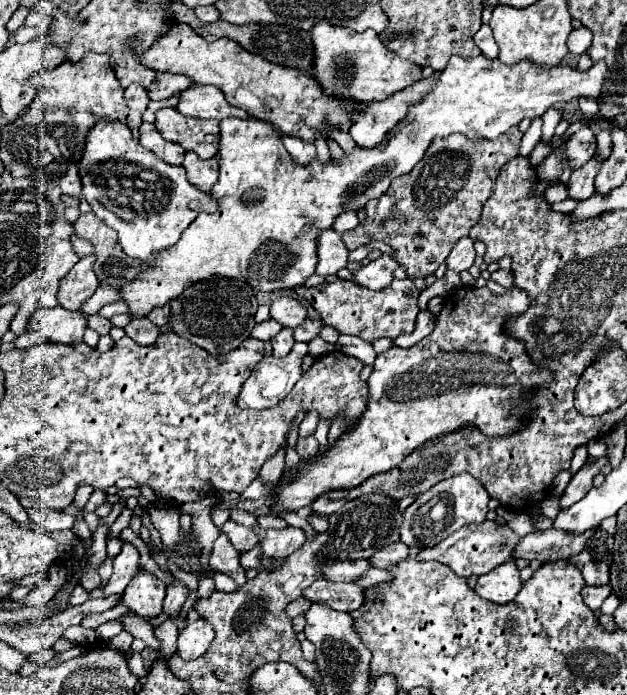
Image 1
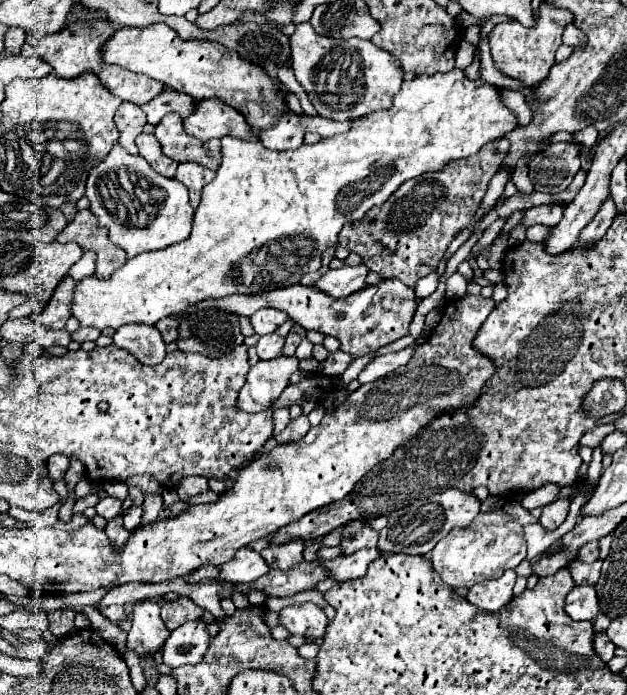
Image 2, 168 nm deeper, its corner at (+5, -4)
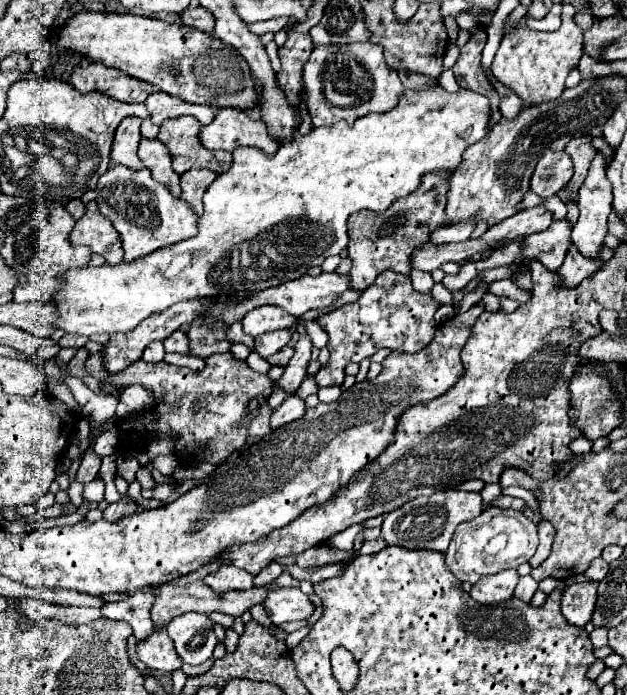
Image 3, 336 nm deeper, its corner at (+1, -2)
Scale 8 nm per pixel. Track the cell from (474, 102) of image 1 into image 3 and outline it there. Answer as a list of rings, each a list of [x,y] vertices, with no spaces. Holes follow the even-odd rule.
[[[430,86],[426,90],[420,90],[420,92],[412,92],[412,90],[406,90],[406,96],[400,98],[398,106],[386,114],[368,114],[364,118],[358,118],[358,122],[354,122],[354,126],[350,128],[346,122],[338,122],[334,126],[322,126],[322,128],[312,128],[310,134],[306,136],[300,136],[300,138],[294,138],[292,142],[286,142],[280,146],[280,150],[266,158],[266,154],[262,154],[262,150],[254,150],[254,148],[238,148],[232,152],[234,156],[234,162],[232,162],[232,168],[224,174],[220,174],[212,186],[206,190],[204,194],[204,212],[202,216],[198,218],[198,234],[190,240],[184,240],[180,244],[174,244],[174,246],[166,246],[162,250],[156,250],[154,254],[148,254],[146,258],[140,258],[138,262],[122,262],[122,264],[116,264],[116,266],[110,266],[110,264],[104,264],[100,268],[90,268],[90,266],[84,266],[84,268],[78,268],[78,270],[68,270],[62,274],[62,286],[52,294],[52,302],[58,310],[58,320],[54,322],[54,328],[60,328],[68,334],[82,334],[82,336],[92,336],[92,334],[114,334],[114,332],[128,332],[132,330],[134,326],[138,326],[142,320],[146,320],[148,316],[156,314],[156,312],[162,312],[166,310],[168,306],[176,304],[176,302],[182,302],[182,300],[192,300],[192,298],[210,298],[210,296],[218,296],[218,294],[228,294],[228,292],[238,292],[238,290],[264,290],[264,288],[270,288],[270,286],[278,286],[280,282],[290,282],[290,280],[296,280],[300,276],[306,274],[308,268],[312,266],[322,266],[322,262],[328,258],[328,256],[334,256],[334,254],[340,254],[346,244],[348,244],[348,236],[346,236],[346,222],[352,214],[356,214],[358,210],[374,210],[374,212],[384,212],[392,206],[392,202],[396,198],[402,198],[402,196],[408,196],[412,190],[416,190],[420,186],[420,180],[424,174],[430,174],[430,172],[440,172],[440,170],[446,170],[446,172],[454,172],[458,168],[458,164],[462,162],[462,154],[464,150],[482,140],[486,136],[486,126],[488,126],[488,120],[490,120],[490,108],[488,108],[488,100],[482,96],[482,94],[476,94],[476,92],[470,92],[466,88],[458,90],[456,94],[450,94],[446,92],[442,86]]]

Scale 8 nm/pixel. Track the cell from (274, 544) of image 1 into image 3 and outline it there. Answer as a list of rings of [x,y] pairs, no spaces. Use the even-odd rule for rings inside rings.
[[[222,564],[216,572],[212,572],[204,578],[204,582],[218,596],[222,596],[230,590],[248,590],[252,586],[252,580],[254,580],[254,574],[246,574],[244,570],[228,566],[228,564]]]

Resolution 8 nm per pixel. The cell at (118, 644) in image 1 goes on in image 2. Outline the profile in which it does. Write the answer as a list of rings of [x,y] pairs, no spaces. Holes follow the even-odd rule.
[[[154,600],[136,602],[132,612],[132,628],[128,632],[128,648],[138,656],[144,656],[146,652],[156,652],[168,636],[170,632],[160,618],[160,604]]]

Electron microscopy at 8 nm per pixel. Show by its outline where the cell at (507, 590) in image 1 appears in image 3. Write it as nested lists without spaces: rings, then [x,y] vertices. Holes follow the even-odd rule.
[[[504,570],[504,572],[498,572],[494,576],[480,578],[480,582],[472,586],[470,596],[480,604],[504,602],[504,600],[512,598],[516,584],[518,584],[518,572]]]

